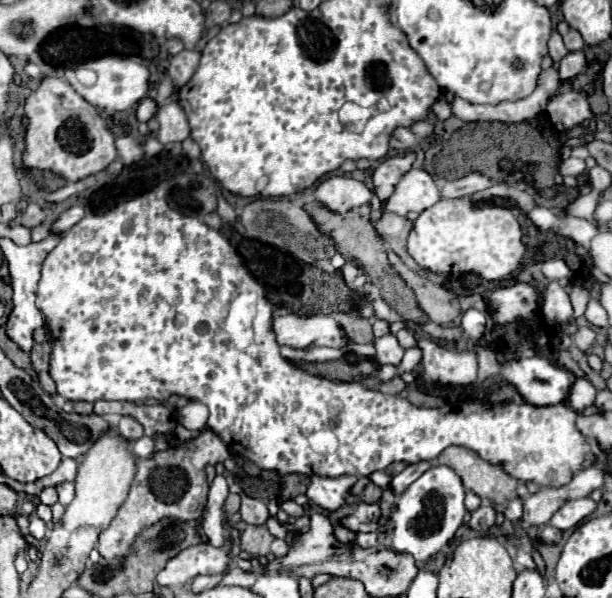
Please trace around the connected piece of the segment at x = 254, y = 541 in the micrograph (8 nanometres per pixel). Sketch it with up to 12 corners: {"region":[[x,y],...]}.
{"region":[[243,520],[231,526],[239,532],[241,550],[269,554],[275,540],[267,524],[251,526]]}

